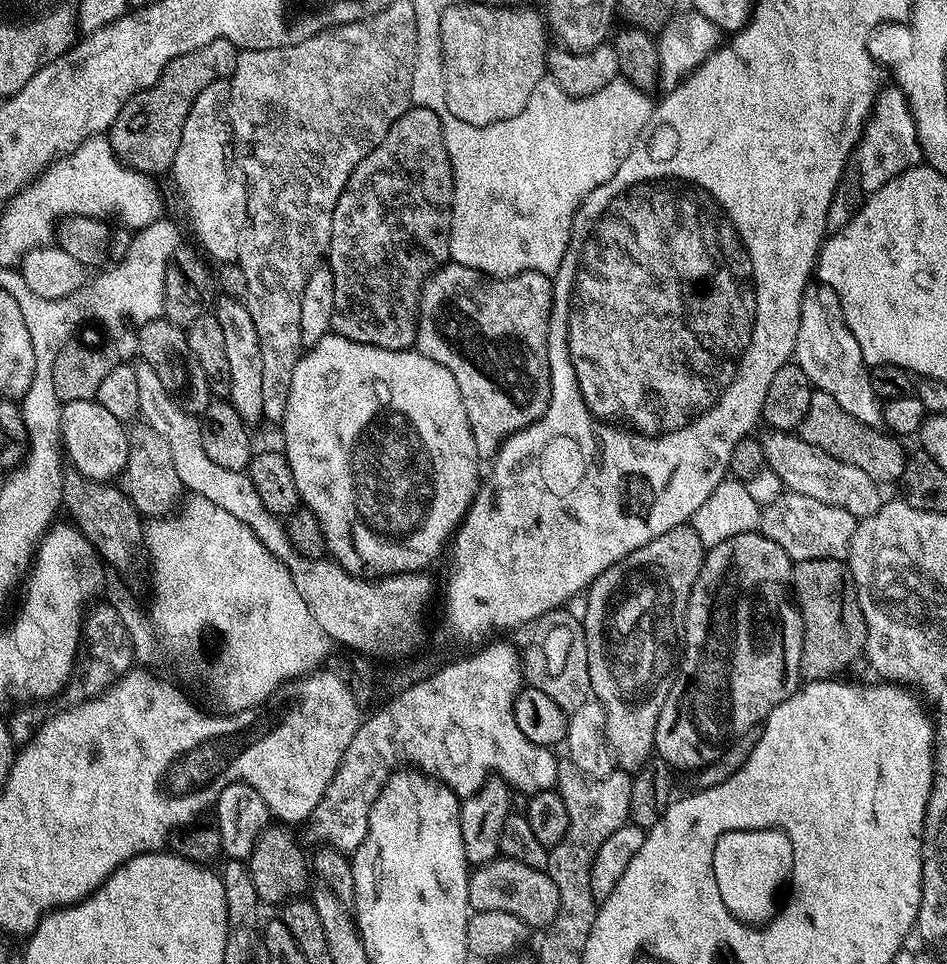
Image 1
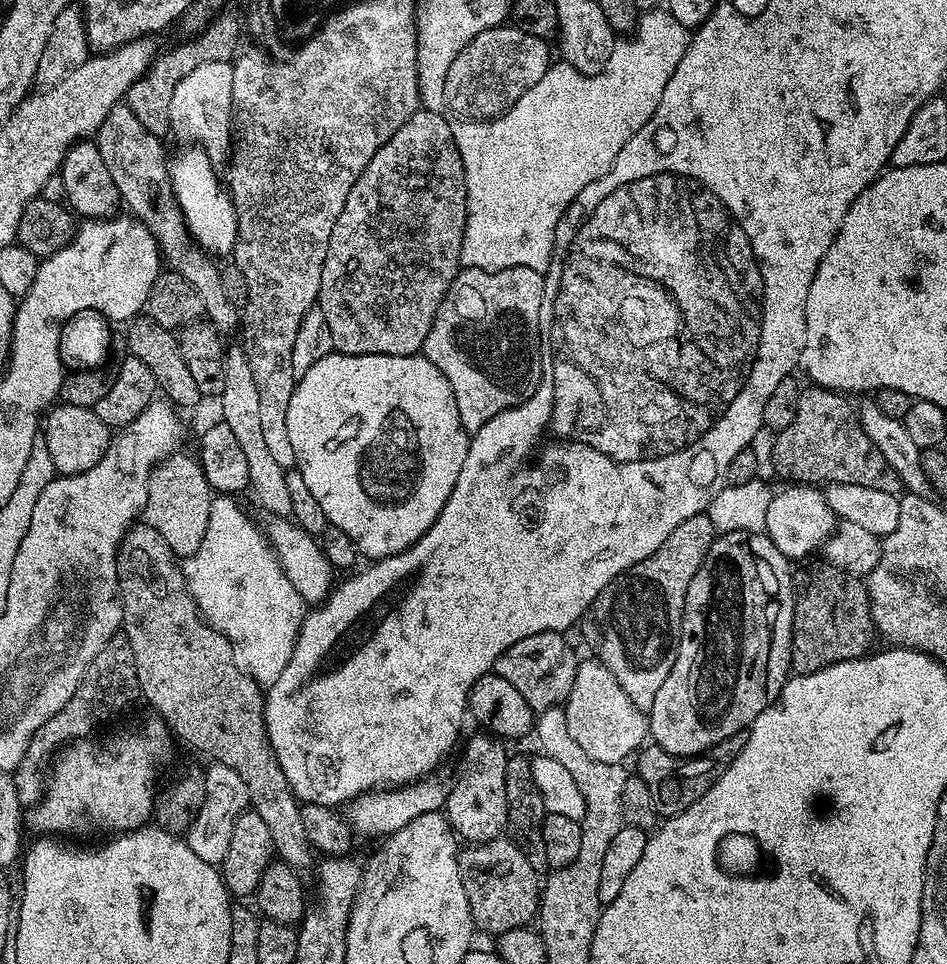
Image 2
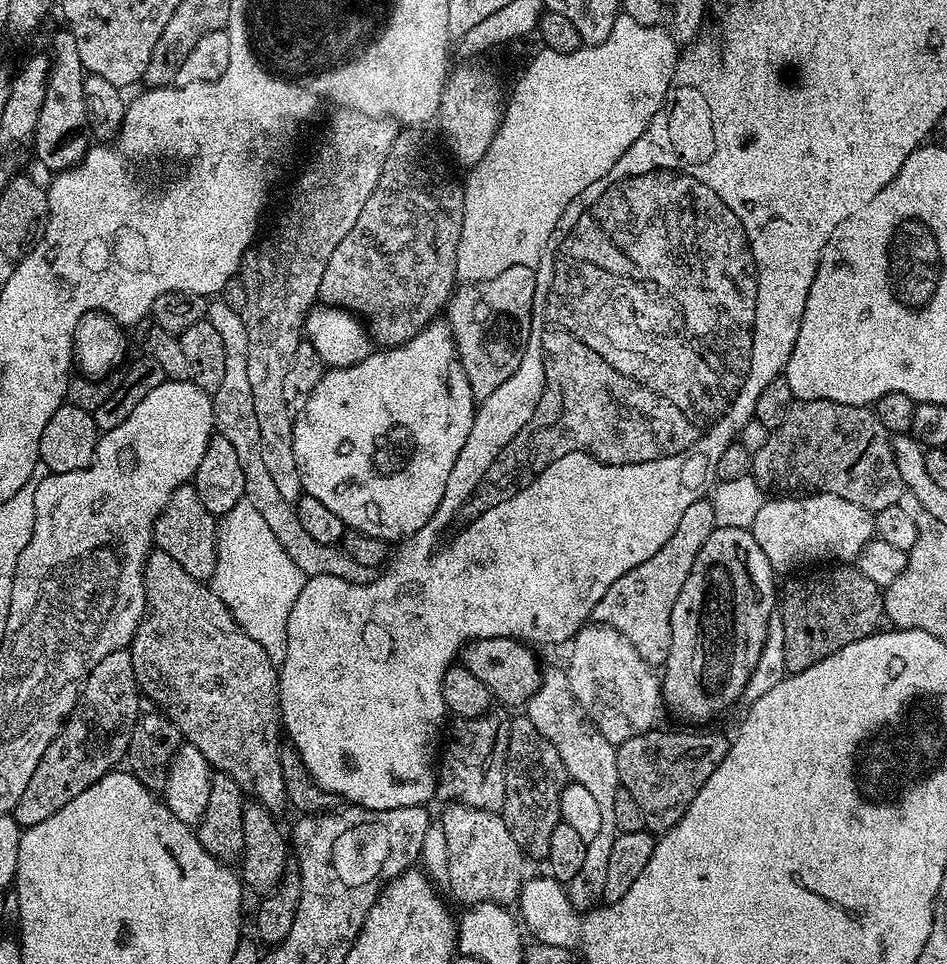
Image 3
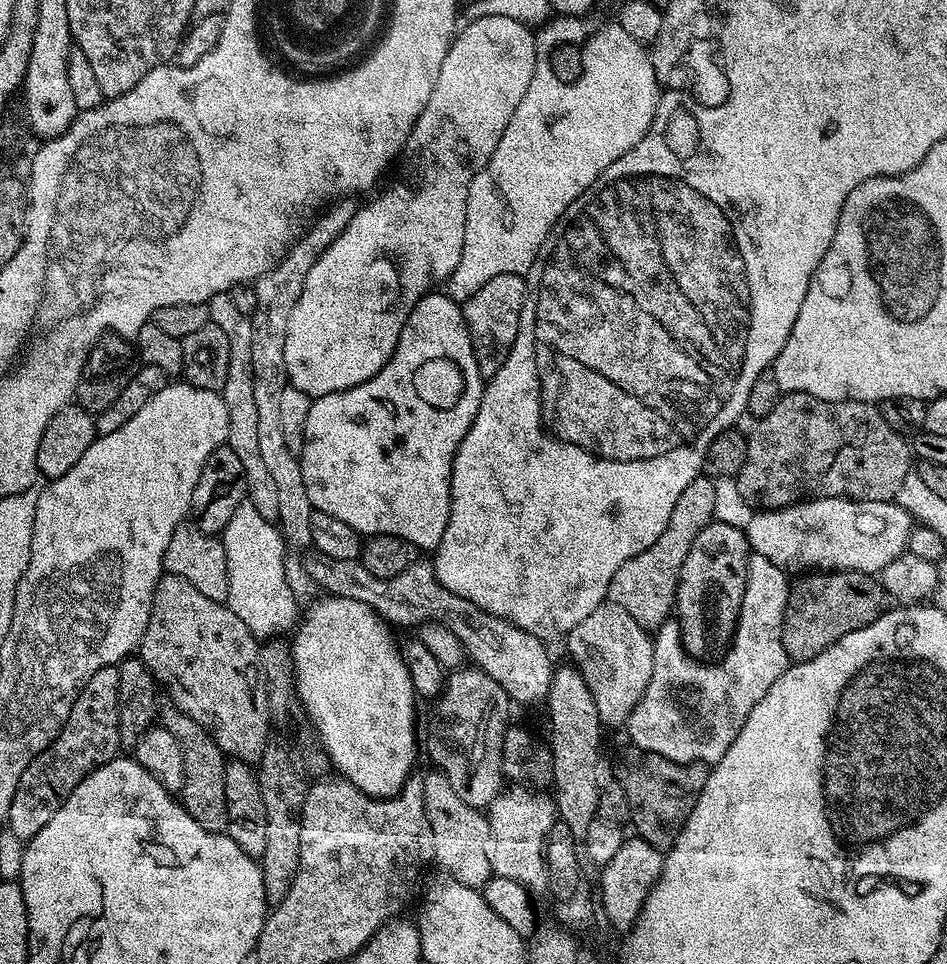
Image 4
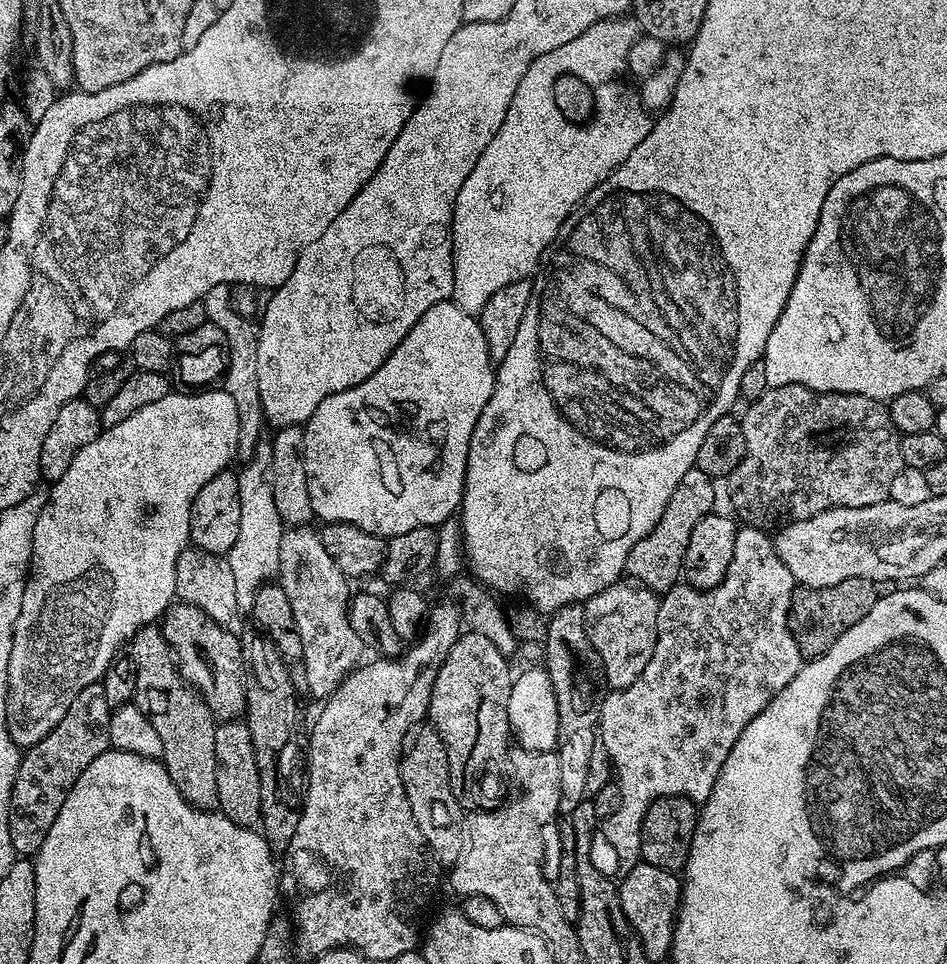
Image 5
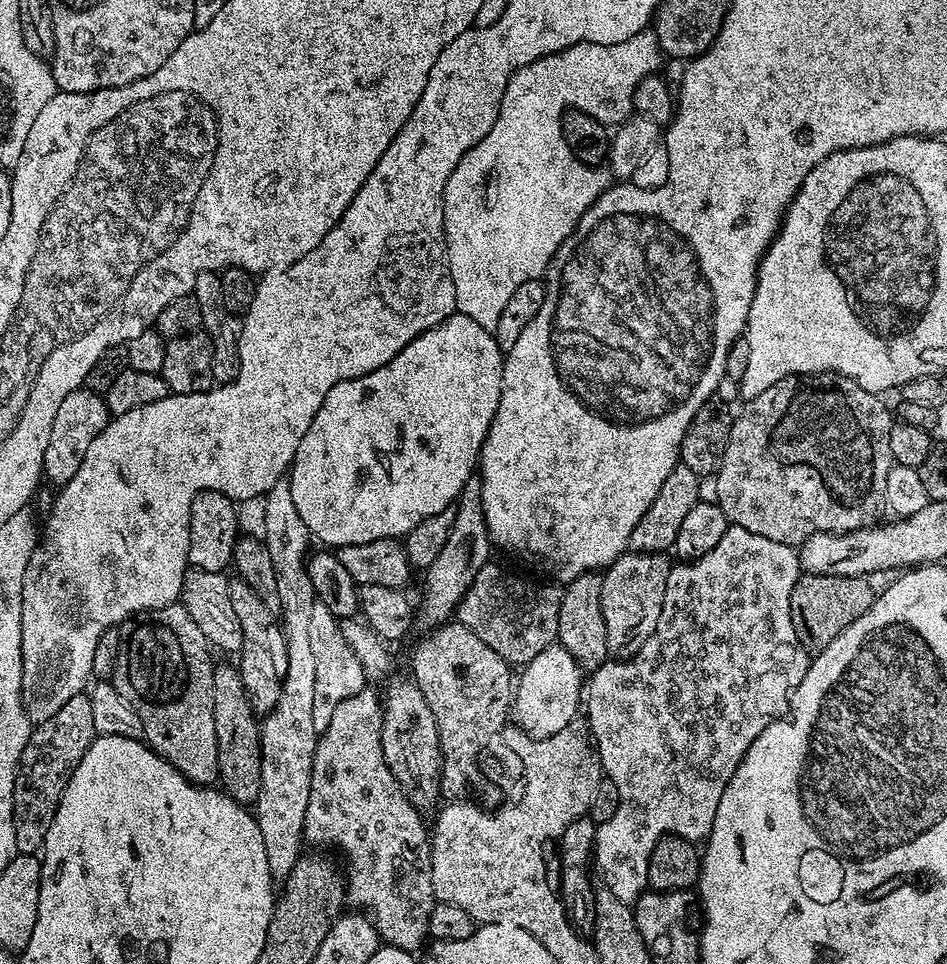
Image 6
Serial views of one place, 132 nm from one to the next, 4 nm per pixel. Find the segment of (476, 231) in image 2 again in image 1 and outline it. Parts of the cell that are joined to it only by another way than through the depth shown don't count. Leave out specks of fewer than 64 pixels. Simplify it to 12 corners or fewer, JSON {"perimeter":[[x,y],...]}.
{"perimeter":[[550,78],[448,120],[451,263],[555,277],[654,104]]}

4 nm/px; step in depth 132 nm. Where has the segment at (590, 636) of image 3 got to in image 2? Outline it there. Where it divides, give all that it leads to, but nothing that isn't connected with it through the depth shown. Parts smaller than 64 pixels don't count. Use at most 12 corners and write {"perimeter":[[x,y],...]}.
{"perimeter":[[595,658],[577,663],[563,709],[594,762],[624,764],[647,715]]}

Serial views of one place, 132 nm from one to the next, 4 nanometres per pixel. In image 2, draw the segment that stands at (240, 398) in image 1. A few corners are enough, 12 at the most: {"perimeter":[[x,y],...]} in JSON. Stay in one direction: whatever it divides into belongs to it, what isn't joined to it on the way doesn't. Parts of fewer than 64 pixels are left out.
{"perimeter":[[115,104],[94,141],[123,207],[152,231],[221,333],[242,316],[190,239],[161,137]]}

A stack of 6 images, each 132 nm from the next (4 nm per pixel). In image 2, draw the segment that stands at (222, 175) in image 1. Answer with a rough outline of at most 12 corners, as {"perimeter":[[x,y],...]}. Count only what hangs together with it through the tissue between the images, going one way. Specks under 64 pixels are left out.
{"perimeter":[[190,70],[168,107],[171,131],[212,154],[234,136],[234,70]]}

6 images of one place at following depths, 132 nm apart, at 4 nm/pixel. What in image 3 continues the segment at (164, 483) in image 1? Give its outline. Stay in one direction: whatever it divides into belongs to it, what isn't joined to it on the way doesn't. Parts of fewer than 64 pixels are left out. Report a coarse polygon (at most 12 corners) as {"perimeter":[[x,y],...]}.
{"perimeter":[[184,484],[152,531],[190,578],[211,581],[217,517]]}

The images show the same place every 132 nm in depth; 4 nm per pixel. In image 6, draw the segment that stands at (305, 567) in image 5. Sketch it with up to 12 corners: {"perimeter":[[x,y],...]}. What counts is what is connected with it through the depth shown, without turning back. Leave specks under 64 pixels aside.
{"perimeter":[[322,603],[310,614],[314,730],[365,691],[358,654]]}

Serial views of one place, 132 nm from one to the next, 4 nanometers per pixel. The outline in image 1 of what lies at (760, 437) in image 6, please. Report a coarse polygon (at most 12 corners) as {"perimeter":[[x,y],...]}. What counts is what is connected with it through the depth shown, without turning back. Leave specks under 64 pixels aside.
{"perimeter":[[813,391],[798,435],[881,486],[904,473],[903,443]]}

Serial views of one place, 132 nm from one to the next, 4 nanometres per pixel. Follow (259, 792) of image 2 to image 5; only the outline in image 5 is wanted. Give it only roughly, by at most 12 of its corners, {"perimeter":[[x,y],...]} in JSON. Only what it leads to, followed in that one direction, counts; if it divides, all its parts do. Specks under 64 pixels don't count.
{"perimeter":[[173,603],[176,668],[221,721],[244,712],[240,638]]}

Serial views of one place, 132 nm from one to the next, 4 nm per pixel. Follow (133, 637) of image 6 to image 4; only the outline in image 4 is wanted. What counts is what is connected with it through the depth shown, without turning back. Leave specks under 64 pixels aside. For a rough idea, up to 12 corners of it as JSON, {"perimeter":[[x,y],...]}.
{"perimeter":[[175,706],[159,723],[180,743],[184,809],[211,832],[228,827],[226,757]]}

